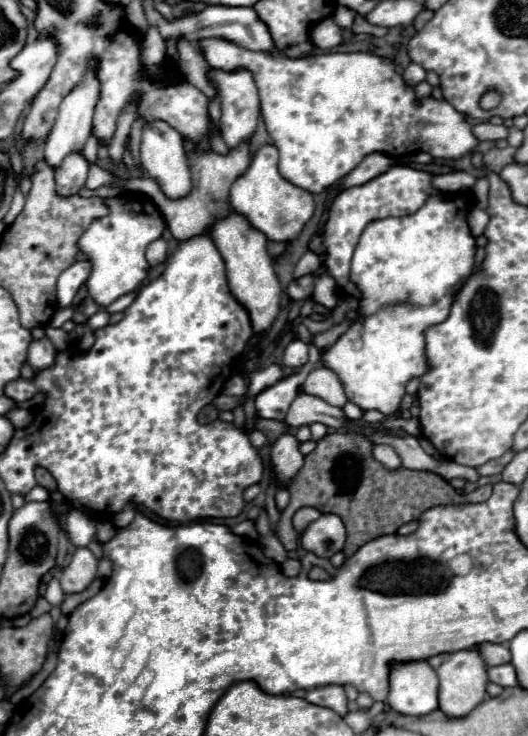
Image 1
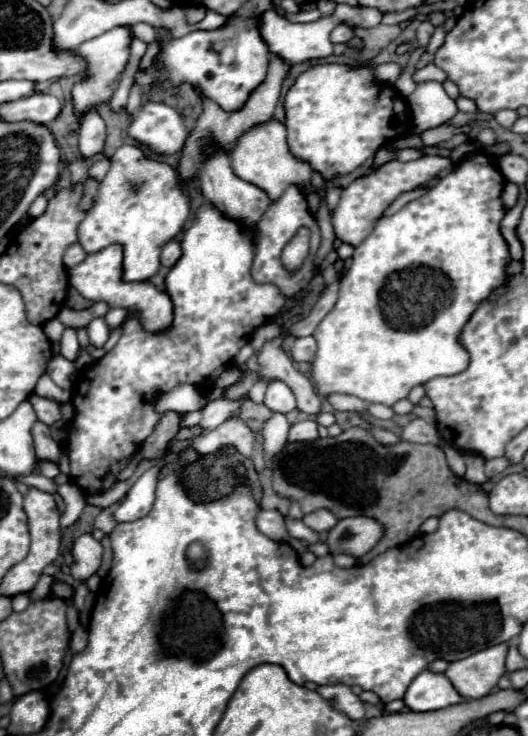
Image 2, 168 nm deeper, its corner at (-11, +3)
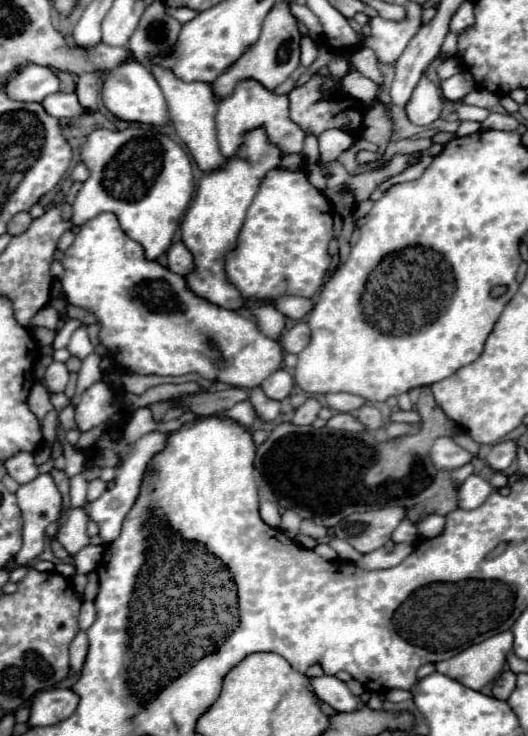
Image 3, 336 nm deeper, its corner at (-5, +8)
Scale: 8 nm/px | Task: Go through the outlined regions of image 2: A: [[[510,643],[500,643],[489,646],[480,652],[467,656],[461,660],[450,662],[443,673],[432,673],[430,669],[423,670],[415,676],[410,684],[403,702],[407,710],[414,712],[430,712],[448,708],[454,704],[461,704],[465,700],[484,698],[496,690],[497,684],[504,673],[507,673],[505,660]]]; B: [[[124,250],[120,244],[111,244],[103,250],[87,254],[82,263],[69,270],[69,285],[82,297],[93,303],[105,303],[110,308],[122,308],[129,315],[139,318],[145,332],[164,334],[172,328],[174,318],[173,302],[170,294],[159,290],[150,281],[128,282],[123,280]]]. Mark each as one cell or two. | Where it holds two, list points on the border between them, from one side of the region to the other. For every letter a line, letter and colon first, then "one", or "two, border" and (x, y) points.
A: two, border (444, 673), (451, 685), (465, 699)
B: one

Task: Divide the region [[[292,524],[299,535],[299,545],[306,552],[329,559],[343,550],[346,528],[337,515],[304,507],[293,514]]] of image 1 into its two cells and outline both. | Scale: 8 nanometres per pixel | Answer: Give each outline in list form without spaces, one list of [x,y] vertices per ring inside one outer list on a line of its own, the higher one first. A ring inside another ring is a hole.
[[[304,507],[298,509],[295,514],[293,514],[292,524],[295,531],[298,533],[303,533],[305,528],[308,528],[312,521],[316,521],[317,518],[321,517],[322,512],[314,509],[314,507]]]
[[[321,514],[321,517],[299,534],[299,545],[306,552],[329,559],[342,551],[346,541],[346,528],[343,521],[334,514]]]

